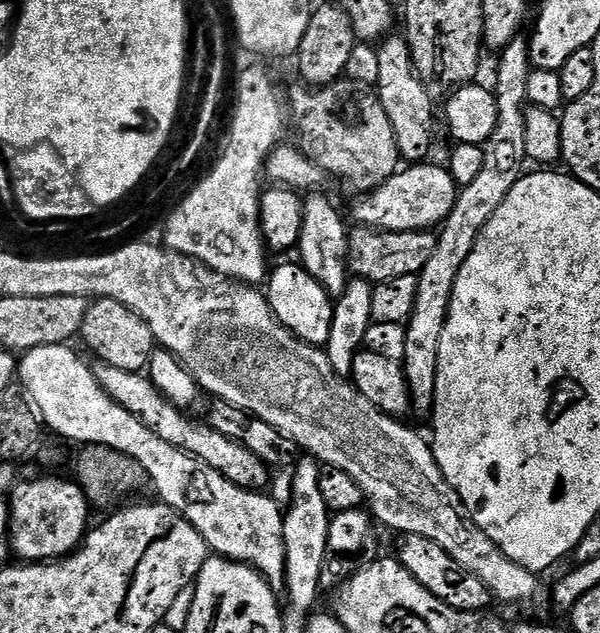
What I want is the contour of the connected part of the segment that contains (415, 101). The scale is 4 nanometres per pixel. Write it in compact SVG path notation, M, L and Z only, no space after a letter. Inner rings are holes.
M387 36L377 46L380 55L380 79L376 86L376 95L388 114L388 120L392 122L399 158L406 163L422 163L429 158L426 156L434 145L434 101L430 98L431 90L414 70L405 36L394 36Z

